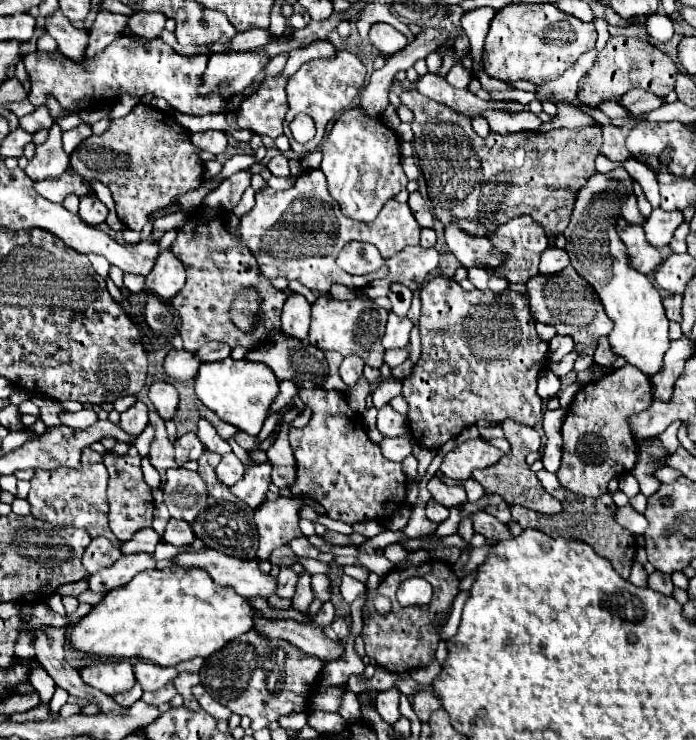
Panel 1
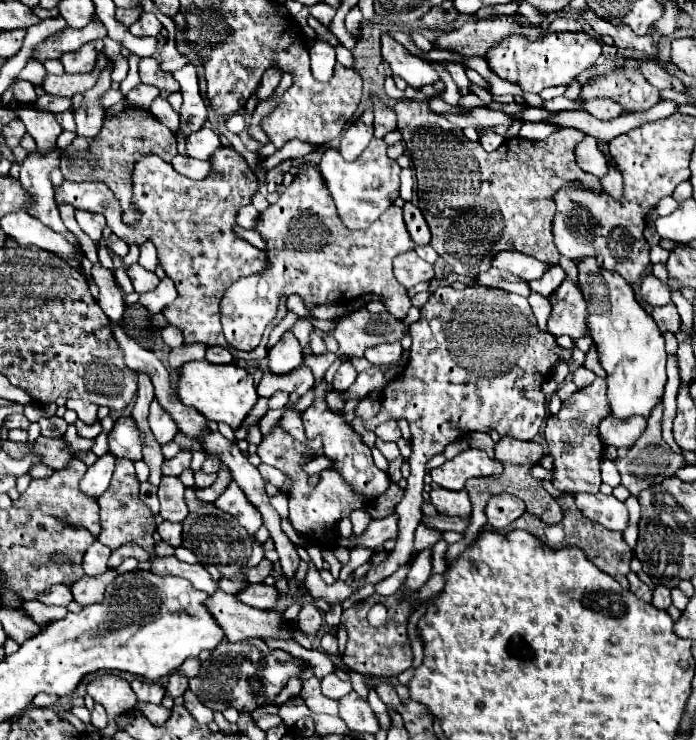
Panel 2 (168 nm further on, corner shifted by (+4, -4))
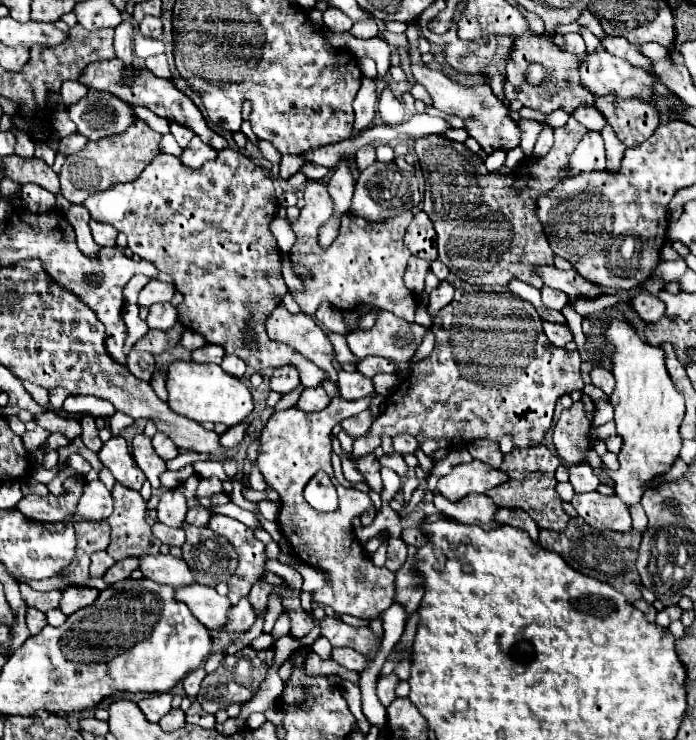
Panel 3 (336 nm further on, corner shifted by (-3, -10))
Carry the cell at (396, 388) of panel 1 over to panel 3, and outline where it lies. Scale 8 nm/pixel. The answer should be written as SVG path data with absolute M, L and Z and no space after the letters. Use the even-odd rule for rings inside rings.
M364 410L364 412L360 412L358 416L352 416L352 418L346 418L344 422L342 422L342 428L356 440L358 436L362 436L362 434L366 434L368 432L368 428L370 428L370 424L372 424L372 412L370 410Z

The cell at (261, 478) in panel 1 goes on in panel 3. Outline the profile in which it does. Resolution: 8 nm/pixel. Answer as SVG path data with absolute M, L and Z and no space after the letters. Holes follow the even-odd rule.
M214 514L208 526L214 532L226 536L238 552L240 564L228 582L227 595L232 605L236 605L243 596L249 594L252 584L266 572L266 544L254 536L252 528L224 514Z

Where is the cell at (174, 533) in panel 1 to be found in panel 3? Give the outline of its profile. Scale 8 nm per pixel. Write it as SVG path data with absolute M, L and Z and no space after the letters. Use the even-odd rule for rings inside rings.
M160 522L152 526L152 532L162 544L168 544L168 546L182 546L186 540L186 534L182 528L170 528L170 526L160 524Z

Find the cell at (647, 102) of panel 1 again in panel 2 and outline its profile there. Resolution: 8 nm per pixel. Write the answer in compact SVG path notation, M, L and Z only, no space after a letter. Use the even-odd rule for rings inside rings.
M605 98L585 100L585 102L583 102L583 110L589 112L591 116L599 118L599 120L617 118L617 116L623 112L623 108L621 108L617 102L611 102L611 100L605 100Z

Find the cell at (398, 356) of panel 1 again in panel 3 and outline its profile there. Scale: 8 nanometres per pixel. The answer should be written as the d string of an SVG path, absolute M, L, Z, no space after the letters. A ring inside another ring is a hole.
M366 396L364 400L347 401L342 397L335 397L328 408L319 412L298 412L296 408L276 412L262 428L262 444L258 452L258 466L264 474L268 486L278 490L280 494L280 516L278 524L282 534L290 542L294 554L304 564L310 564L322 572L326 572L332 580L330 586L314 592L314 600L332 606L334 612L358 616L358 618L376 618L394 602L394 572L388 568L376 568L370 558L364 556L364 548L360 546L358 538L352 532L352 520L362 516L372 504L370 496L346 486L340 486L334 478L332 462L330 462L330 432L332 428L348 416L356 416L370 406L374 396ZM316 472L326 472L336 490L338 490L338 510L334 512L318 512L314 510L302 496L304 486ZM356 570L366 574L366 580L356 580Z

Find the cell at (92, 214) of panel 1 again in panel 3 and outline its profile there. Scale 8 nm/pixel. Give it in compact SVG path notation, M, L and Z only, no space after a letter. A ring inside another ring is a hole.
M90 220L90 230L92 230L94 240L100 246L116 246L116 236L118 236L118 230L116 228L112 228L108 224L100 224L100 222Z

